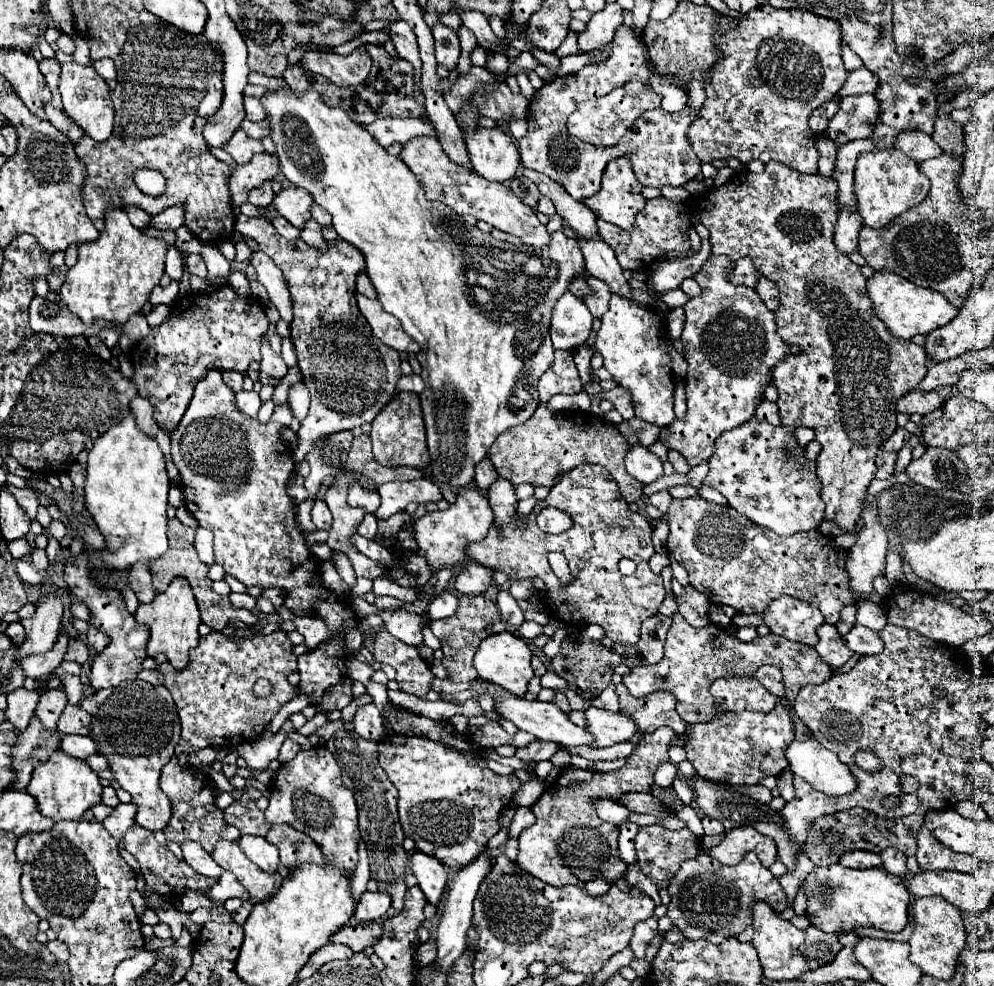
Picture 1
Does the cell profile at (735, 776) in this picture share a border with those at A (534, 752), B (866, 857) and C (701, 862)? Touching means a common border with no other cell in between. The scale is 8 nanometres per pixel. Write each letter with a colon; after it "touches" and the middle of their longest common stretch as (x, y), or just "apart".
A: apart
B: apart
C: apart

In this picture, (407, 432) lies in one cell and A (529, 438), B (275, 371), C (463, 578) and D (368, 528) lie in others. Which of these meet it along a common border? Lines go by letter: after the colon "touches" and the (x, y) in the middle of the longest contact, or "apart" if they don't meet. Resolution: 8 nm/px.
A: apart
B: apart
C: apart
D: apart

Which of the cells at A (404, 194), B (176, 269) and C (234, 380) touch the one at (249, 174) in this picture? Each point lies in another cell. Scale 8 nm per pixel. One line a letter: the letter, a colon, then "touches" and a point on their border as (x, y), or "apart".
A: touches (278, 164)
B: apart
C: apart

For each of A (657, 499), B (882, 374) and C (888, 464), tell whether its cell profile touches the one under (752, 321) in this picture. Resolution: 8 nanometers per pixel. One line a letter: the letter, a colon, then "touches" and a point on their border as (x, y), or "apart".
A: apart
B: touches (783, 342)
C: apart

